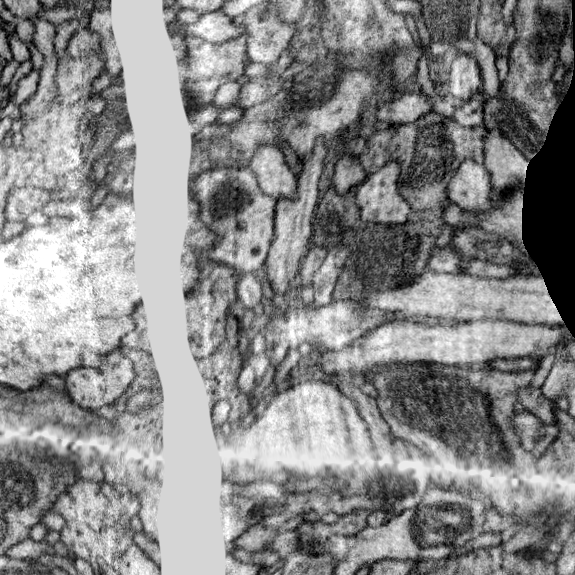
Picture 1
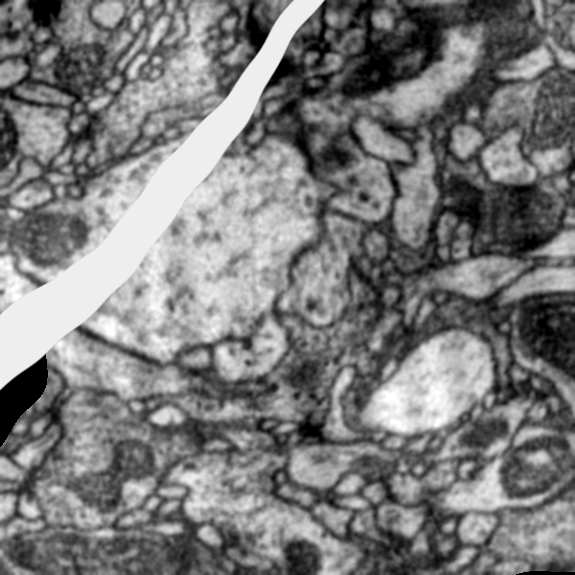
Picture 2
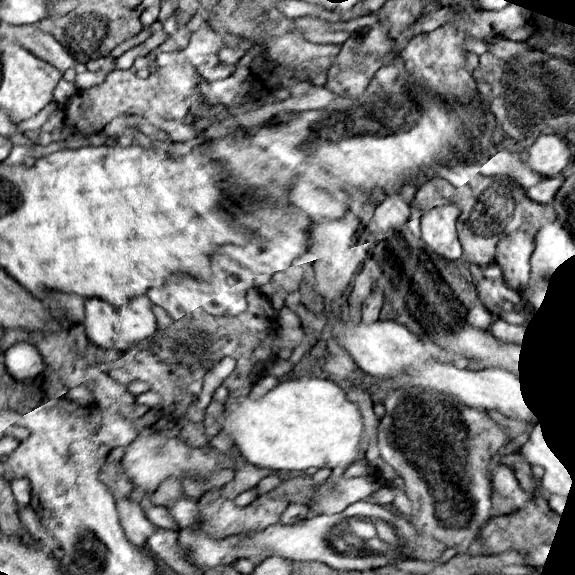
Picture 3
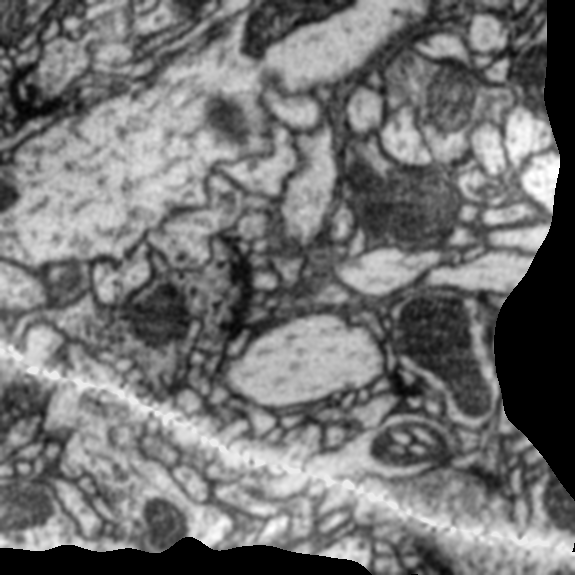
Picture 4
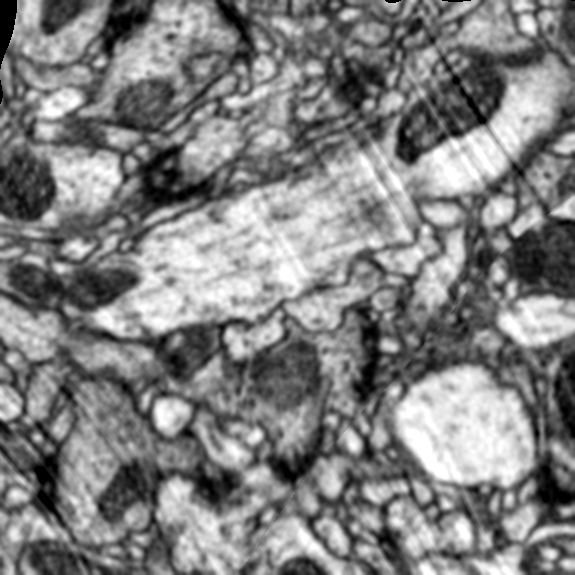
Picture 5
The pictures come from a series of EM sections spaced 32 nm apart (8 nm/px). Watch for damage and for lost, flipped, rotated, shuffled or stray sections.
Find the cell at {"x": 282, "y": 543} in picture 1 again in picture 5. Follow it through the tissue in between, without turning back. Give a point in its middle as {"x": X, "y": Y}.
{"x": 371, "y": 518}

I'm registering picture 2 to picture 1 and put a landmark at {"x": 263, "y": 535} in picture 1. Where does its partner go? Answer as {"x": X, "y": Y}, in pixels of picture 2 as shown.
{"x": 360, "y": 483}

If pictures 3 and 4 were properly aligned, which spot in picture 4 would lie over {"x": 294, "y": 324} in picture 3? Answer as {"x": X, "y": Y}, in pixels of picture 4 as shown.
{"x": 265, "y": 268}

